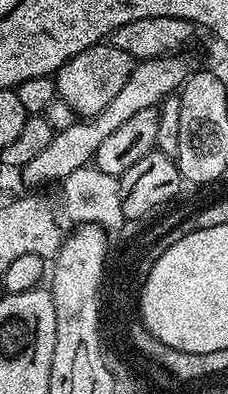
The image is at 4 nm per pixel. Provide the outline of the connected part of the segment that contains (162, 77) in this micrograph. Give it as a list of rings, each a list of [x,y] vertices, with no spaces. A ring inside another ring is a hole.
[[[180,55],[139,60],[133,66],[126,85],[122,85],[122,90],[110,100],[106,109],[102,109],[102,113],[81,118],[68,129],[53,134],[50,145],[46,145],[46,149],[42,149],[42,153],[38,153],[38,157],[34,157],[34,161],[30,161],[22,169],[25,181],[32,187],[40,187],[43,183],[59,184],[66,177],[70,177],[74,169],[89,166],[96,158],[98,145],[102,145],[102,141],[106,141],[106,137],[110,137],[114,129],[118,129],[142,109],[159,108],[165,98],[175,96],[179,92],[189,74],[190,66],[188,67],[187,61]]]

